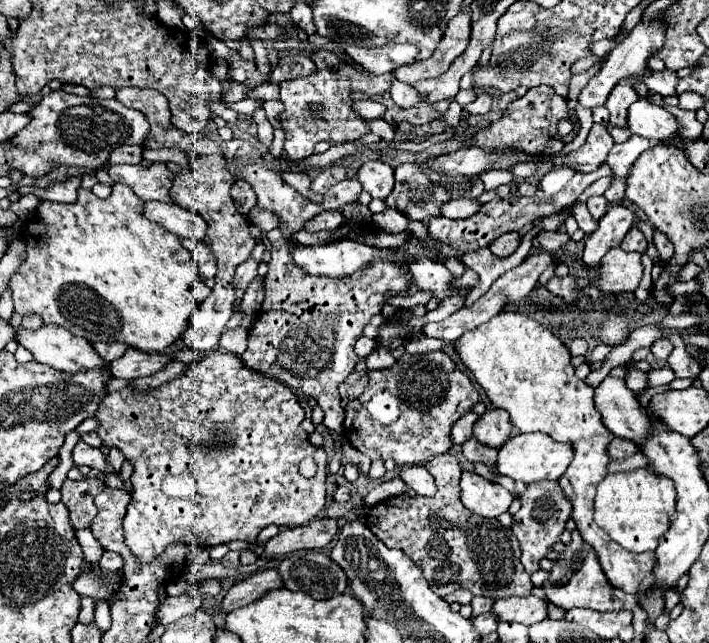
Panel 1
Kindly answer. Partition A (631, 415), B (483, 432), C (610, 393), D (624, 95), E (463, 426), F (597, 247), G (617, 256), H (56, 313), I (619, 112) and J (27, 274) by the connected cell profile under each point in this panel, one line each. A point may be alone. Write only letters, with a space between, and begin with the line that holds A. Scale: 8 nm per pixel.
A C
B
D I
E
F
G
H J

